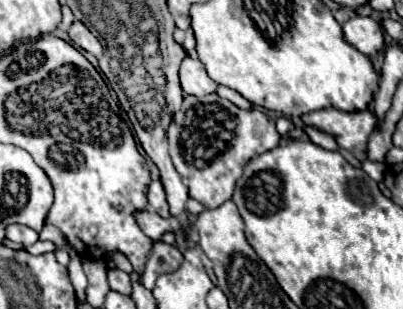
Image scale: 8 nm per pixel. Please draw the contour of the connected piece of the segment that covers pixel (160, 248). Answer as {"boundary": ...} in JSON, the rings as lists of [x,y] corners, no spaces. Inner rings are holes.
{"boundary":[[[155,241],[153,247],[151,247],[151,253],[149,253],[149,259],[147,259],[147,267],[143,271],[143,283],[151,289],[155,279],[161,273],[175,271],[181,263],[183,263],[183,255],[181,255],[181,251],[177,247],[167,245],[163,241]]]}

